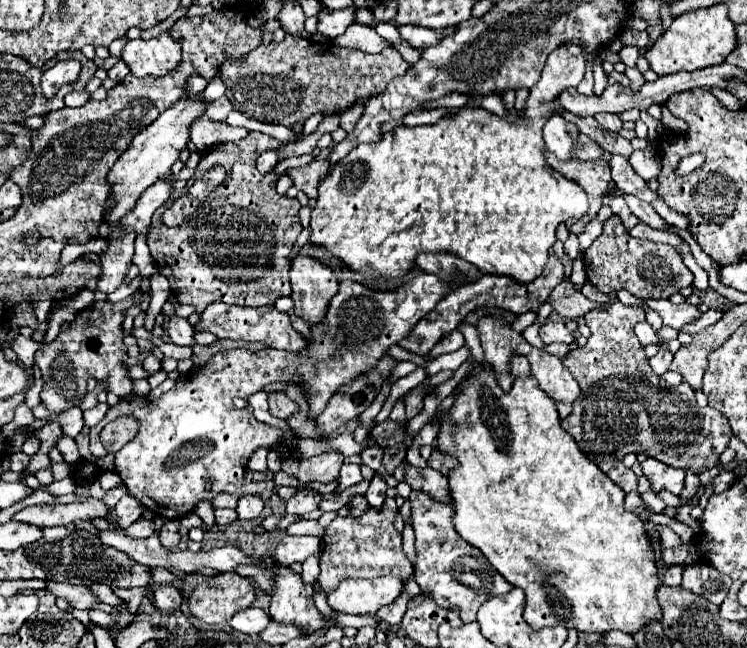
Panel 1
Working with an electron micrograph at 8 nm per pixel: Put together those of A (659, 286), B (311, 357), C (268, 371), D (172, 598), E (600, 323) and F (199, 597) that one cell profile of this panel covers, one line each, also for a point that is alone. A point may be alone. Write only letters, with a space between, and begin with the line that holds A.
A
B C
D
E
F

